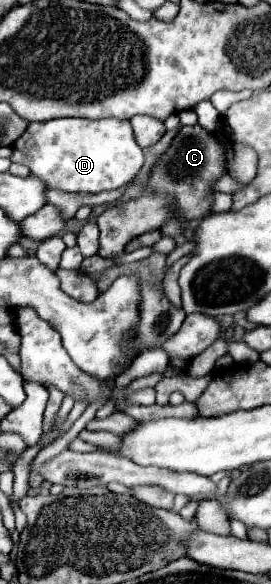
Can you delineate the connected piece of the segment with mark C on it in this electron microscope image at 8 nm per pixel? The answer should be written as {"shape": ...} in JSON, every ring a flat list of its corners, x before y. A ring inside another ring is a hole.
{"shape":[[181,126,179,134,175,136,171,148,165,152,161,162,153,168,149,178,149,194,129,200,123,204,117,204,103,212,97,218,97,226,101,230,99,238,99,256,113,258,123,254,123,248,129,240,137,238,139,234,159,230,165,224,165,218,169,216,169,208,177,210,179,216,185,220,203,218,211,212,211,186,213,182,223,174,225,170,225,158,221,156,219,144,211,132,195,126],[145,230,145,232,139,232]]}

